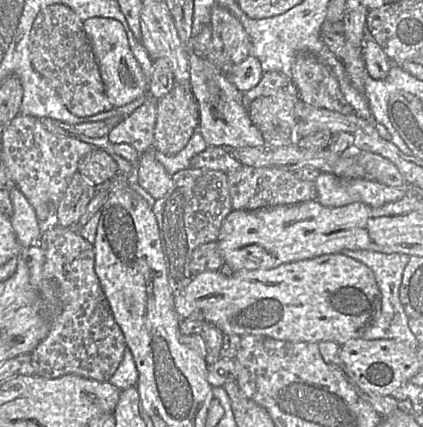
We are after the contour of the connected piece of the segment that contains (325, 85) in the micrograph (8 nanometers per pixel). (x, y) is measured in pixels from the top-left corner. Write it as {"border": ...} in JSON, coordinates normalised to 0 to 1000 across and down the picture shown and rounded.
{"border":[[[733,117],[704,124],[681,190],[697,206],[704,230],[728,246],[806,267],[839,267],[806,213],[801,178],[787,169],[778,150]]]}

